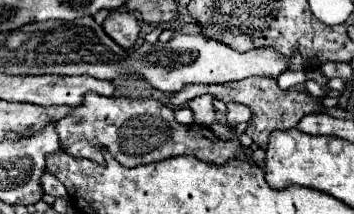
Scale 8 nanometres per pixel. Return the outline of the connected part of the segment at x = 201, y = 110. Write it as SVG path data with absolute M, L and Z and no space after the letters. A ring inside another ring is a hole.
M204 94L204 96L198 96L198 98L188 102L188 108L194 112L194 122L196 124L210 126L216 120L216 112L212 108L212 100L214 100L212 94Z

